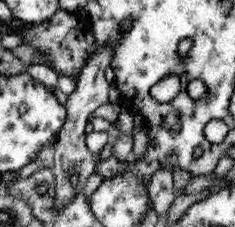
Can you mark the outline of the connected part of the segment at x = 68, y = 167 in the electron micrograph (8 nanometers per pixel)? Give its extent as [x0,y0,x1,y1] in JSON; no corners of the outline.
[52,44,116,210]

